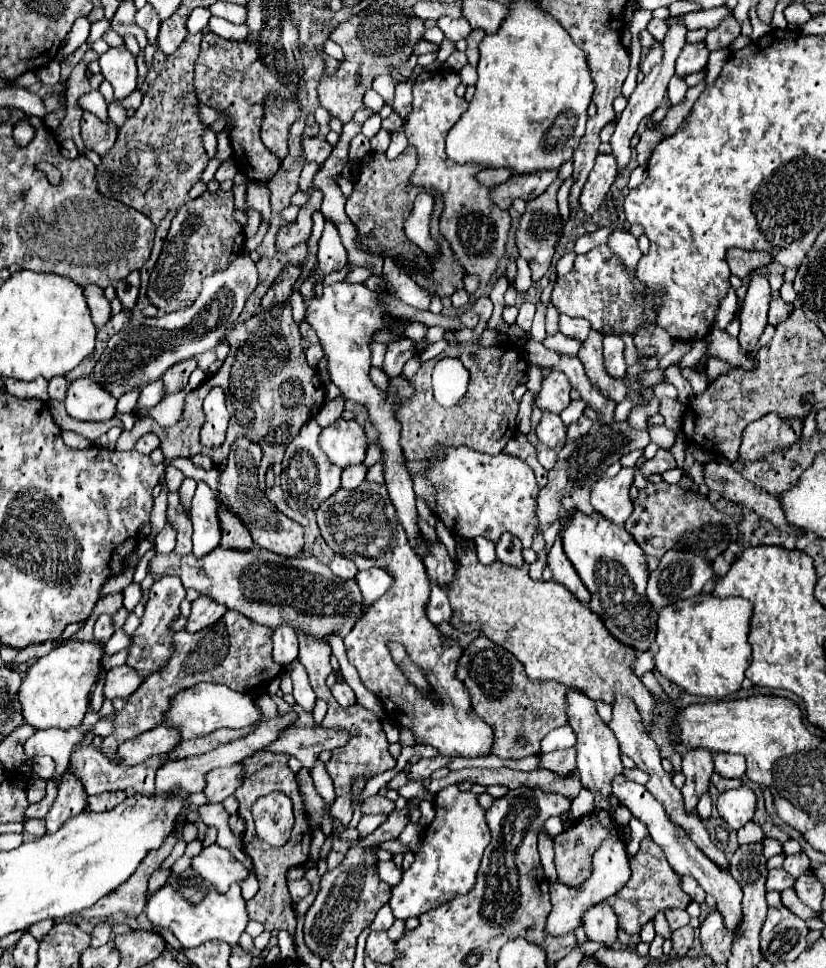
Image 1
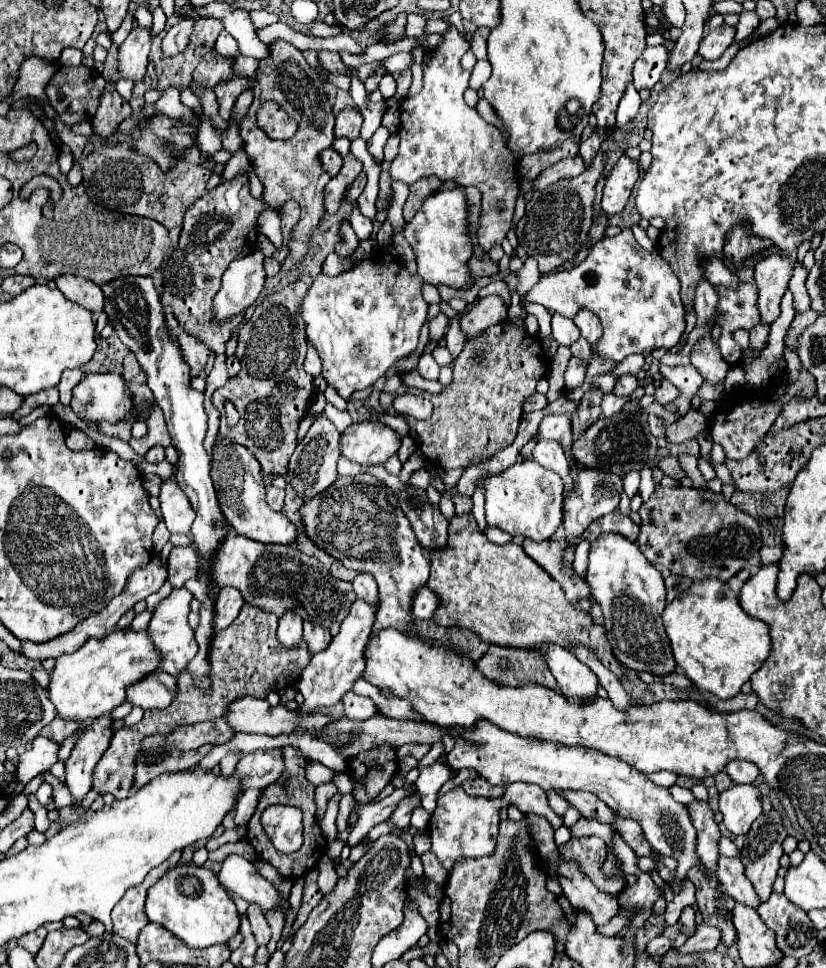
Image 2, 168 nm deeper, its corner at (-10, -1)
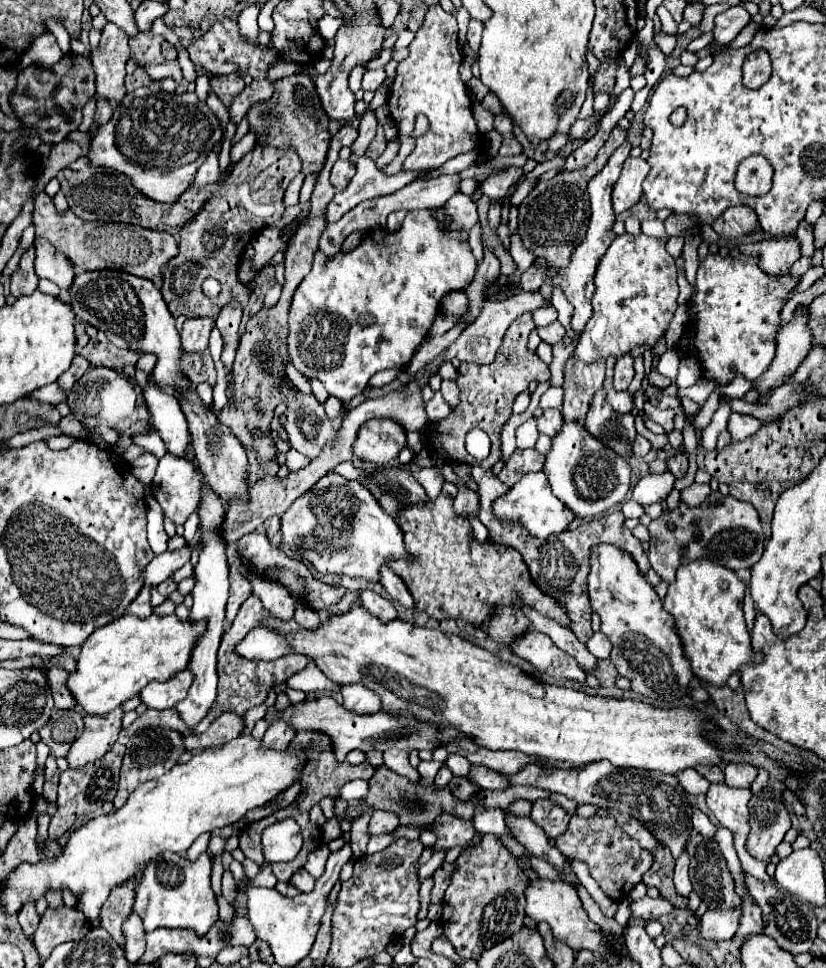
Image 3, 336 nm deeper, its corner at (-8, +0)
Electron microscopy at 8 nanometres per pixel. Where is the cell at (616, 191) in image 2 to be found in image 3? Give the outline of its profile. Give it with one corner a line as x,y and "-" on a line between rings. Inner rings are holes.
626,158
622,174
612,192
612,206
616,214
622,214
634,206
642,196
642,180
650,172
650,166
644,158

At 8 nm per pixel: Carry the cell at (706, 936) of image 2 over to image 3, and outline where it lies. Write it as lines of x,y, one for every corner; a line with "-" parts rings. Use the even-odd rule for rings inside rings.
740,908
738,910
708,910
700,918
700,936
704,940
730,940
736,930
738,930
738,918
740,918

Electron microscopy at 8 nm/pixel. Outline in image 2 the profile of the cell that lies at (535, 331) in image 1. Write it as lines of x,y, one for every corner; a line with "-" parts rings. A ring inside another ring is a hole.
548,414
540,423
540,437
558,441
564,449
572,447
572,425
568,415

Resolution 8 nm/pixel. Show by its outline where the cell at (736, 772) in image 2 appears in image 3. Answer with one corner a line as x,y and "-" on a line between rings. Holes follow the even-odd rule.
728,764
724,768
724,774
726,774
726,784
728,786
734,786
734,788
750,788
750,784
754,782
756,774
758,774
758,768
752,766
752,764

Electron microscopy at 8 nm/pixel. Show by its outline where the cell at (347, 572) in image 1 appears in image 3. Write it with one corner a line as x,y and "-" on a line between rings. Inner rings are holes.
364,588
358,594
358,600
362,604
362,608
366,608
370,614
378,616
380,620
394,620
396,618
396,610
392,606
392,602
388,602
386,598
382,598
380,594
376,594
374,590

